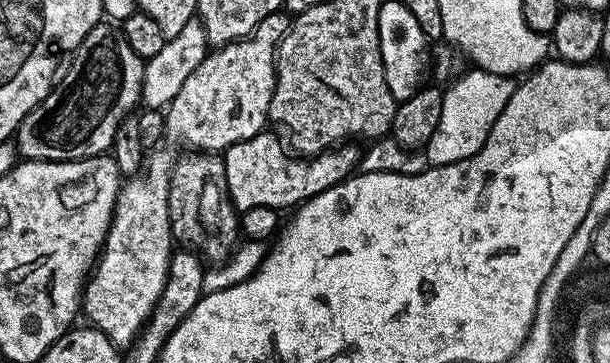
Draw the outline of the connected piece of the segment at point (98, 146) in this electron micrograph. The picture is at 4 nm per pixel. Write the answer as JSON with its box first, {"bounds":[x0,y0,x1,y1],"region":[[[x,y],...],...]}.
{"bounds":[16,22,144,160],"region":[[[99,22],[99,24],[79,42],[78,47],[74,49],[69,60],[70,65],[68,65],[67,68],[65,65],[60,79],[55,83],[54,87],[51,88],[50,93],[20,122],[16,133],[16,152],[22,160],[83,160],[89,156],[101,156],[109,153],[114,147],[114,135],[120,126],[120,122],[125,116],[129,116],[135,111],[134,107],[139,107],[142,98],[142,70],[144,61],[142,57],[136,54],[136,50],[132,50],[132,46],[128,46],[128,42],[122,37],[121,31],[119,31],[113,23]]]}

